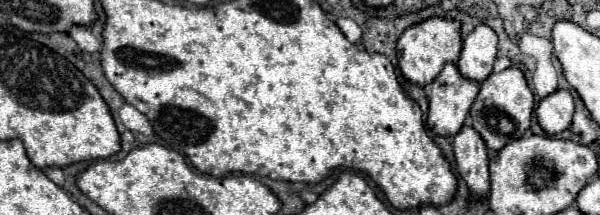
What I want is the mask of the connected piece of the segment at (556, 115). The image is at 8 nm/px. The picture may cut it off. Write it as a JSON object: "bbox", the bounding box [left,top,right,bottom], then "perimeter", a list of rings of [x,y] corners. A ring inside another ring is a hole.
{"bbox":[536,91,574,135],"perimeter":[[[556,91],[544,97],[536,109],[538,125],[548,135],[558,135],[570,127],[574,113],[574,99],[570,91]]]}

